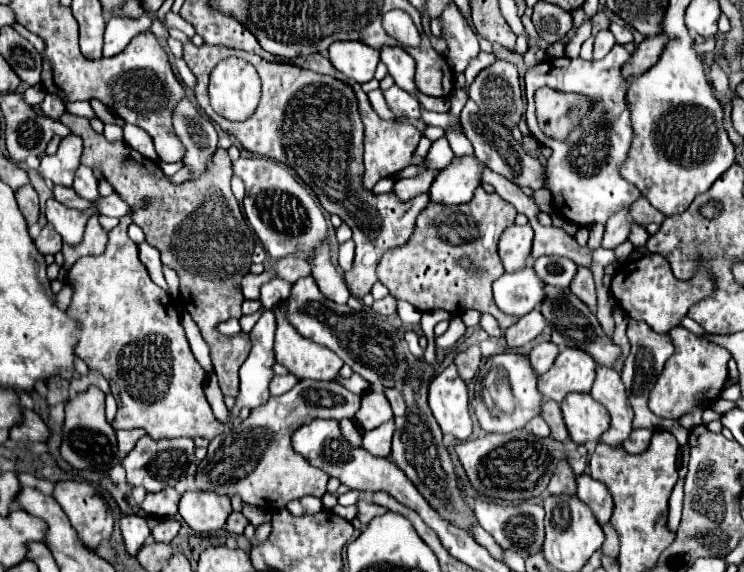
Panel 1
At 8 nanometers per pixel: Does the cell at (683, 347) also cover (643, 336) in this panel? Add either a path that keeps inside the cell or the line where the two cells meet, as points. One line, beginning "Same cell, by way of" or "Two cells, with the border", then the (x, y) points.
Two cells, with the border (668, 334), (674, 346), (674, 353), (666, 361), (663, 371), (657, 376), (656, 382), (648, 395), (647, 404), (654, 415), (664, 419), (678, 420)

